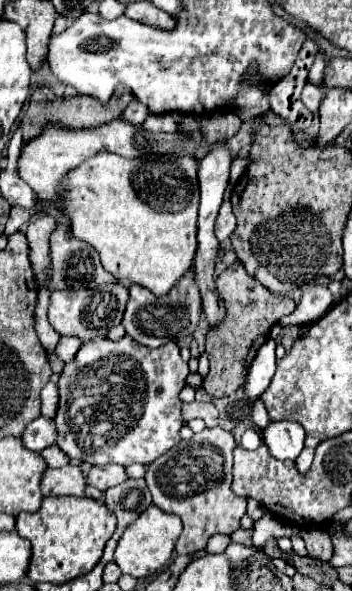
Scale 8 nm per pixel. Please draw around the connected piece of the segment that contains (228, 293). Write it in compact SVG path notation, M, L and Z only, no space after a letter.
M242 264L228 266L216 280L216 290L226 306L226 318L220 326L214 326L206 334L206 352L210 358L210 370L204 376L202 388L212 398L224 396L224 392L240 390L246 386L248 368L258 348L268 340L270 328L286 314L294 310L294 300L276 296L264 288L254 276L250 276Z

